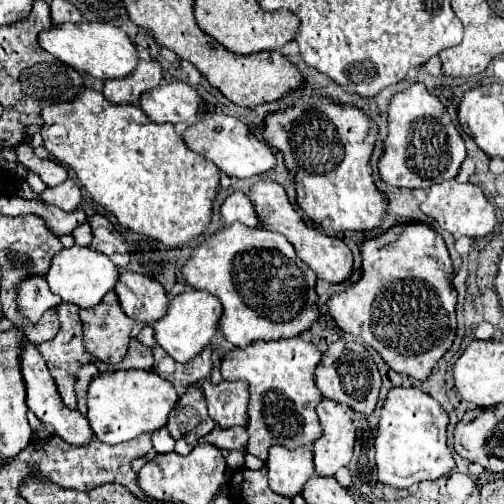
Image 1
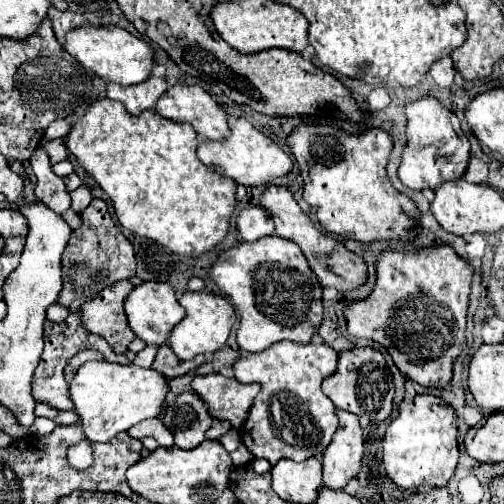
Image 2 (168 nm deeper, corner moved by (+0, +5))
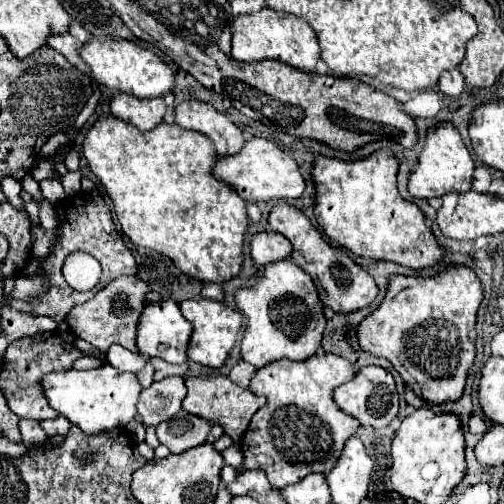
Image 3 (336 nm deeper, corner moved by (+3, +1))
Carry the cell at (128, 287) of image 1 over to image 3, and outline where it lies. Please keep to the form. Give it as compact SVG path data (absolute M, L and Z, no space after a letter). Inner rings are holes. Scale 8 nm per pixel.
M172 299L148 301L142 309L138 327L136 327L136 343L138 351L148 357L160 357L168 363L186 363L186 345L192 333L190 321L180 313L180 307Z

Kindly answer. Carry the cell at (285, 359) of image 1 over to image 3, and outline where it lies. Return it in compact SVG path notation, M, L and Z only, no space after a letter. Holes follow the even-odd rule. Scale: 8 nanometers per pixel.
M314 353L304 361L278 359L252 375L250 391L264 395L266 405L260 407L244 437L242 469L260 469L268 475L274 489L302 481L308 473L328 473L344 449L344 441L356 433L358 421L342 413L332 401L332 389L350 381L356 369L334 353Z

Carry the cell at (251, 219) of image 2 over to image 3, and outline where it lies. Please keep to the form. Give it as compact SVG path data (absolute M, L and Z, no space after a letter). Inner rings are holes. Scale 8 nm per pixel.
M256 233L250 241L250 255L256 265L266 265L270 261L280 261L290 257L290 241L280 233Z

